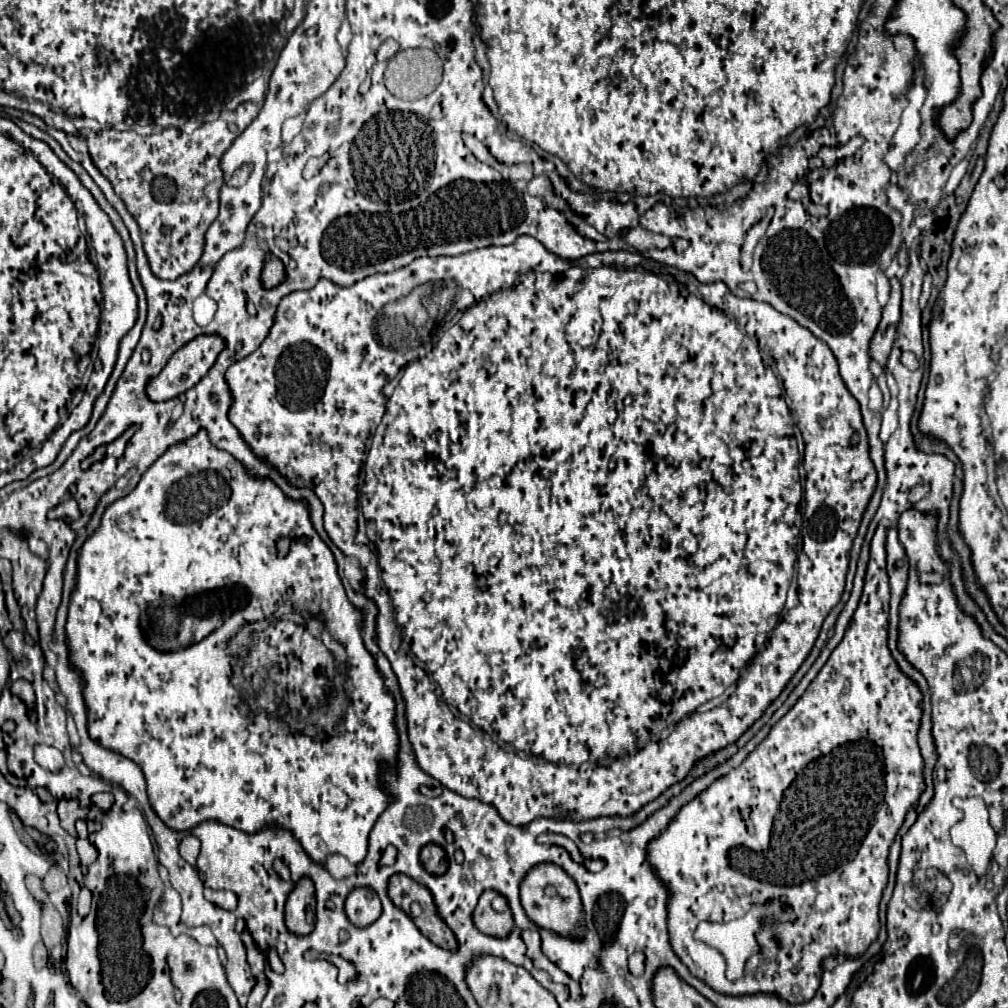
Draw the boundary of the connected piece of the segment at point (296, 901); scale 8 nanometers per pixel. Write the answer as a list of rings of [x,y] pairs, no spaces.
[[[309,878],[297,882],[285,904],[285,924],[295,936],[307,936],[315,928],[315,888]]]

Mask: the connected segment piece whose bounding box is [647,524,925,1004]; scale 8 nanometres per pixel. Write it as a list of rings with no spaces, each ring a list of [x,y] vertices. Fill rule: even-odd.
[[[879,524],[875,530],[875,536],[871,540],[871,560],[869,560],[869,568],[867,568],[867,576],[865,576],[865,590],[863,590],[863,596],[861,596],[859,606],[855,610],[855,616],[851,618],[851,628],[847,628],[847,636],[843,636],[843,640],[839,642],[839,648],[835,648],[835,652],[831,652],[831,660],[827,660],[827,664],[823,666],[823,672],[819,672],[819,676],[807,686],[807,692],[771,728],[771,732],[765,736],[765,740],[743,760],[743,764],[733,768],[729,774],[717,778],[699,796],[695,796],[685,806],[681,806],[679,812],[675,814],[675,818],[669,822],[669,826],[657,838],[653,838],[647,844],[649,866],[655,872],[655,876],[665,884],[665,888],[671,892],[671,900],[667,902],[669,944],[671,944],[673,952],[679,956],[679,960],[689,968],[689,972],[695,978],[703,980],[707,986],[711,986],[715,992],[721,992],[727,996],[745,996],[745,994],[759,994],[761,992],[761,994],[775,994],[775,996],[779,996],[791,1004],[803,1004],[815,996],[815,992],[821,984],[821,974],[823,974],[821,964],[825,958],[839,956],[839,954],[849,956],[849,958],[851,956],[863,956],[865,950],[879,936],[879,928],[881,928],[879,902],[881,902],[883,890],[887,886],[887,878],[889,878],[889,866],[887,866],[889,848],[891,848],[899,828],[901,828],[907,812],[919,802],[919,798],[925,790],[925,780],[923,780],[925,762],[923,762],[923,756],[921,756],[921,750],[917,744],[917,732],[919,732],[919,722],[921,722],[921,714],[923,714],[921,712],[923,694],[921,694],[919,686],[911,678],[907,678],[899,670],[899,666],[895,666],[891,650],[887,648],[887,608],[889,608],[891,586],[889,586],[887,570],[885,570],[885,564],[887,564],[885,540],[887,540],[887,530]],[[791,876],[797,876],[797,884],[793,884]],[[769,898],[779,898],[779,900],[787,902],[799,918],[793,923],[783,922],[760,931],[757,935],[757,940],[761,946],[760,958],[759,953],[751,956],[745,964],[743,980],[731,982],[723,976],[723,956],[719,956],[719,952],[715,952],[713,948],[707,948],[705,944],[699,944],[693,938],[695,924],[699,924],[699,920],[723,922],[723,920],[741,918],[749,912],[749,908],[755,902],[765,902]]]

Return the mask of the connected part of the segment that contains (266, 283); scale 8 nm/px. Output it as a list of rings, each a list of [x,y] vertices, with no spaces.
[[[267,254],[263,272],[261,272],[261,280],[263,280],[263,288],[267,288],[267,290],[279,286],[285,280],[285,266],[277,256]]]

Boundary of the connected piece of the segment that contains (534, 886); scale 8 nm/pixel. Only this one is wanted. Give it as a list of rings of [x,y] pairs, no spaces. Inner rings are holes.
[[[539,864],[529,870],[529,874],[521,884],[521,904],[529,920],[535,922],[539,928],[545,928],[559,936],[575,938],[575,940],[583,940],[583,936],[587,934],[585,912],[583,912],[577,884],[571,876],[567,876],[563,868],[555,864]]]

